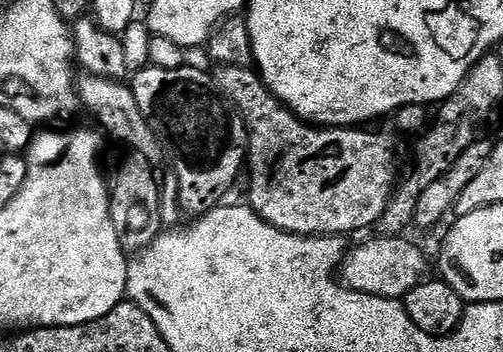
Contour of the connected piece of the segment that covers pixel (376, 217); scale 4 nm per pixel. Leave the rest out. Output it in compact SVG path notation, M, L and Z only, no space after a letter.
M215 65L212 73L216 88L231 102L233 109L238 111L246 124L248 135L248 174L250 170L250 199L248 205L251 210L255 210L260 217L268 224L280 228L289 234L308 234L311 236L347 236L354 234L357 230L366 230L377 227L378 221L382 219L384 208L394 191L394 184L398 181L398 171L400 169L400 154L394 151L394 142L386 134L373 134L370 128L319 128L309 122L297 118L283 102L278 101L278 97L262 83L262 76L257 69L250 66L220 66Z

